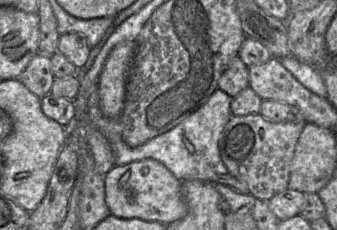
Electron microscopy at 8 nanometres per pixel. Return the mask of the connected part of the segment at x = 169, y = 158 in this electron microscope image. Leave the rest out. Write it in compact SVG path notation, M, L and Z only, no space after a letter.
M97 87L88 100L88 120L110 143L116 166L126 165L143 159L154 159L166 166L180 181L201 180L219 183L230 187L238 193L249 194L248 186L229 173L221 159L219 151L219 140L228 121L232 117L231 100L232 97L217 88L207 102L195 113L187 117L173 129L154 137L136 148L129 147L123 141L120 117L118 119L111 119L103 114L100 108Z

